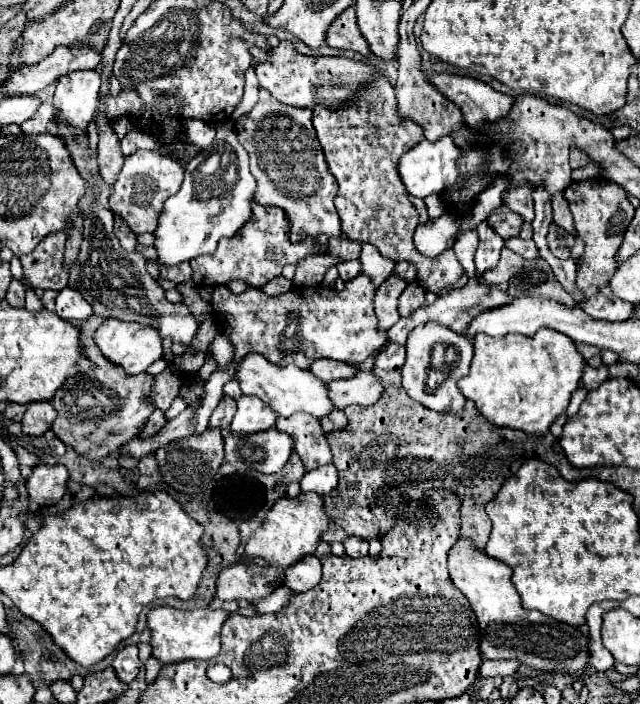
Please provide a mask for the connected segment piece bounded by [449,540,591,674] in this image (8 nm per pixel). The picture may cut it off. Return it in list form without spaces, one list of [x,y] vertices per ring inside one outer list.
[[[457,540],[449,550],[449,574],[477,616],[481,630],[479,652],[483,658],[517,660],[549,674],[585,674],[589,668],[589,634],[583,634],[575,626],[555,622],[555,618],[547,618],[547,614],[539,614],[537,610],[525,610],[511,582],[509,566],[489,558],[485,552],[477,552],[469,540]]]

